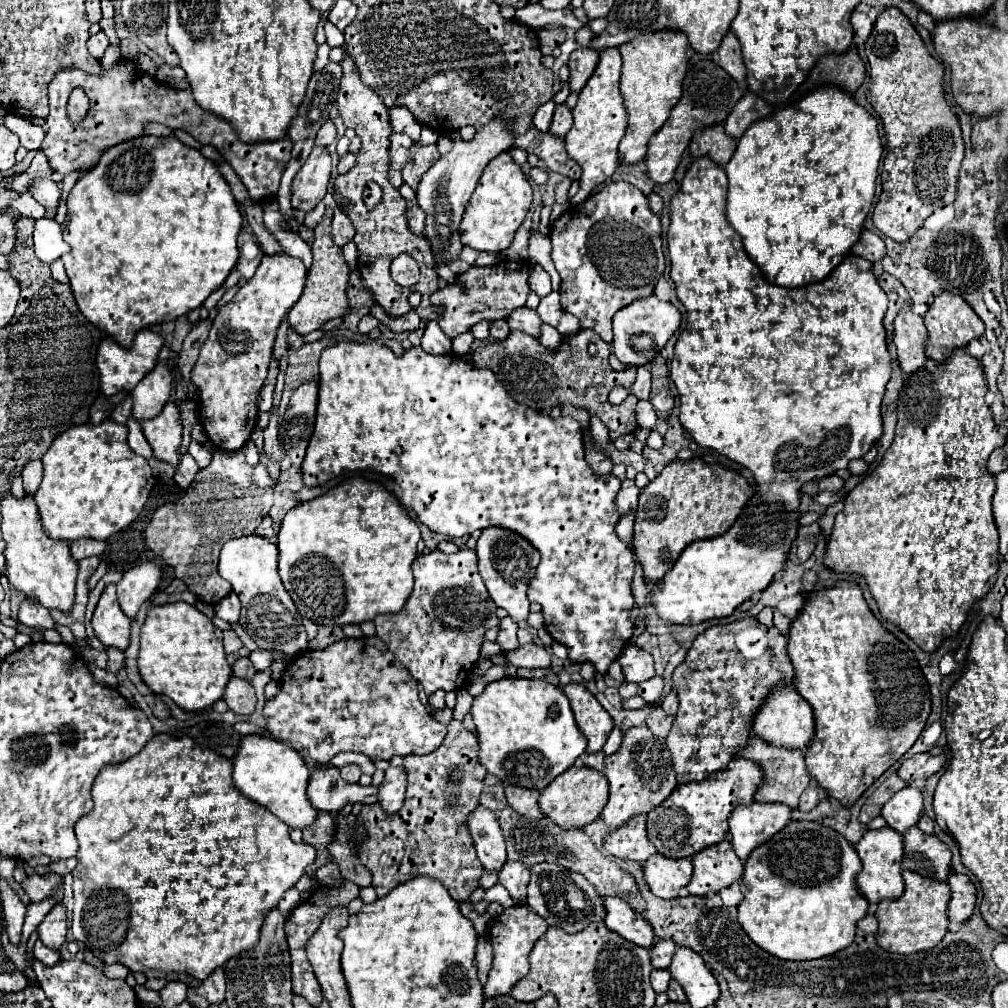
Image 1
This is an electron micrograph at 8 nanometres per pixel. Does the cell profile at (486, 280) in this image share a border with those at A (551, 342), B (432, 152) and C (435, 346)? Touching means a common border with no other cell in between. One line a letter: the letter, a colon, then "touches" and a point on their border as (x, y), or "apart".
A: apart
B: apart
C: touches (442, 331)

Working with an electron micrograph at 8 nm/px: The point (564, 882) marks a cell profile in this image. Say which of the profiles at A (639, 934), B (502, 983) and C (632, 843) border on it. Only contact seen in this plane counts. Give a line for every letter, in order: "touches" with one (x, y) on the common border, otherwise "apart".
A: touches (605, 908)
B: touches (538, 913)
C: apart

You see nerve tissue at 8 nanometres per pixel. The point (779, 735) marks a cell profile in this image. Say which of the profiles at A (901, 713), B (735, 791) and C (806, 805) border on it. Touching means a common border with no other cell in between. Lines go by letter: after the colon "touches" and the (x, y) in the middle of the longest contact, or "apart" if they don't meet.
A: touches (812, 714)
B: apart
C: apart

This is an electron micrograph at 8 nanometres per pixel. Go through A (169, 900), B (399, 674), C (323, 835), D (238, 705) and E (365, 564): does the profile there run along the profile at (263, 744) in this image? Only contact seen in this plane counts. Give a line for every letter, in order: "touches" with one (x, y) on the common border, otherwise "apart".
A: touches (253, 799)
B: touches (295, 749)
C: touches (313, 822)
D: apart
E: apart

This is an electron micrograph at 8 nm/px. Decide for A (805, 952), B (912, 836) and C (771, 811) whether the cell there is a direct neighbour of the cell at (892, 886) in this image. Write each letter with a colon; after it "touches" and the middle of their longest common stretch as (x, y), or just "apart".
A: touches (857, 874)
B: touches (903, 852)
C: apart

